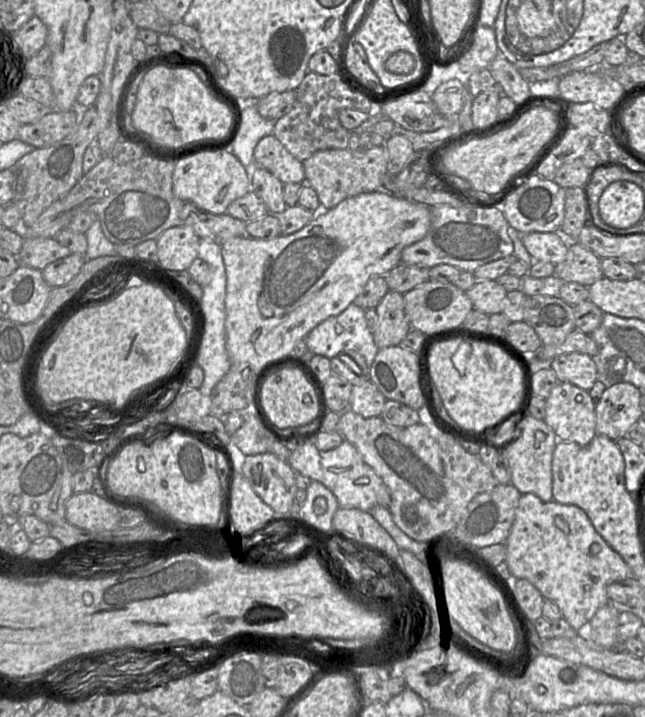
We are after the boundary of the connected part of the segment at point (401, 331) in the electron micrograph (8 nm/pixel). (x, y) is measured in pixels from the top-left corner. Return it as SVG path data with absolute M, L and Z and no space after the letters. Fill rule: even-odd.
M389 290L375 307L377 323L373 331L379 349L397 346L412 329L404 311L404 294Z

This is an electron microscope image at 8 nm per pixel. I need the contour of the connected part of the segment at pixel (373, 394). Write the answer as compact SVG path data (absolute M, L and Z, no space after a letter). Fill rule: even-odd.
M367 380L352 386L349 409L365 418L380 416L386 400L376 385Z

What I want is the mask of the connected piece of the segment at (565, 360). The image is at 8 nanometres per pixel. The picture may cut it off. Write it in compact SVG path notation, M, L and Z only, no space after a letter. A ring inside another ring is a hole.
M572 352L562 354L549 362L559 382L569 382L589 391L597 381L597 366L587 354Z

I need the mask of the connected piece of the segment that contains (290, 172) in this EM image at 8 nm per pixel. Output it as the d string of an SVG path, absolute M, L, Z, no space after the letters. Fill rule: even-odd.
M273 135L258 142L253 159L254 165L266 169L283 184L306 184L303 162L294 158Z

